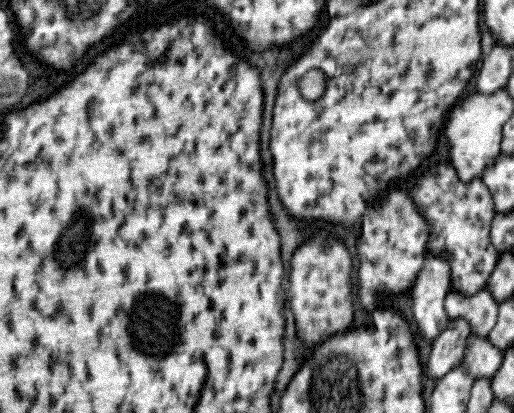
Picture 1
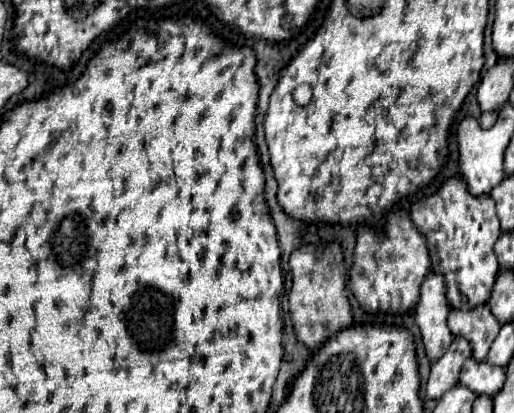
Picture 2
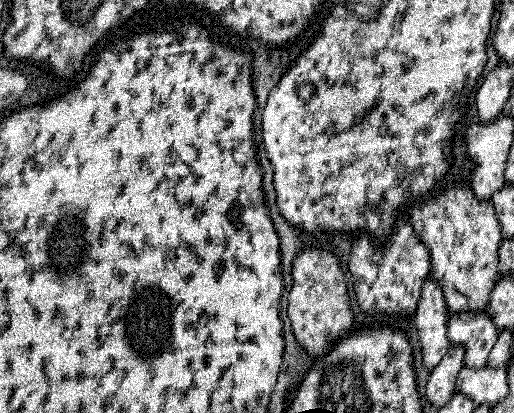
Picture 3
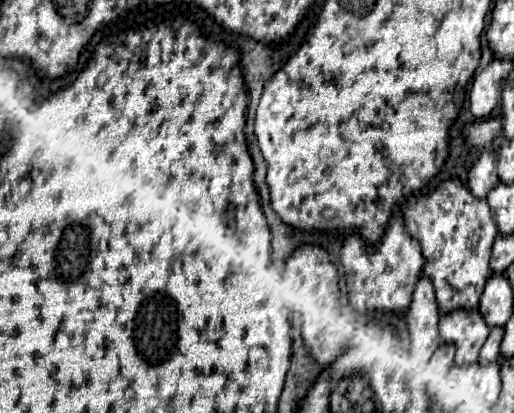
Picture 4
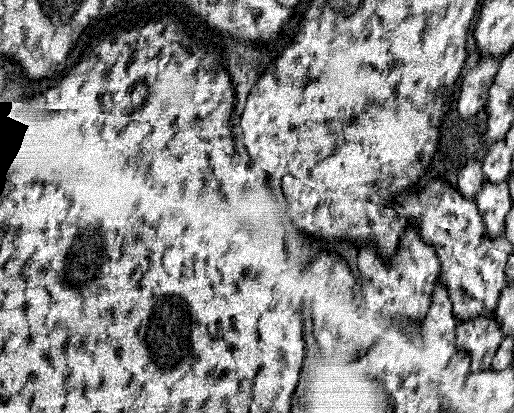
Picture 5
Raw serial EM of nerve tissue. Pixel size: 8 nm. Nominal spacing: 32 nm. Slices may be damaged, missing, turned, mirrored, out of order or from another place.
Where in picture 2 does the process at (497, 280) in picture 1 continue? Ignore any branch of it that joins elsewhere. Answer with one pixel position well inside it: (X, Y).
(507, 296)

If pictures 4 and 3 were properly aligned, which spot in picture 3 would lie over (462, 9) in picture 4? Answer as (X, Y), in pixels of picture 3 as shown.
(469, 14)

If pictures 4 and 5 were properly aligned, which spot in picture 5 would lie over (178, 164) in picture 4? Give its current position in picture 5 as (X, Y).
(194, 170)

